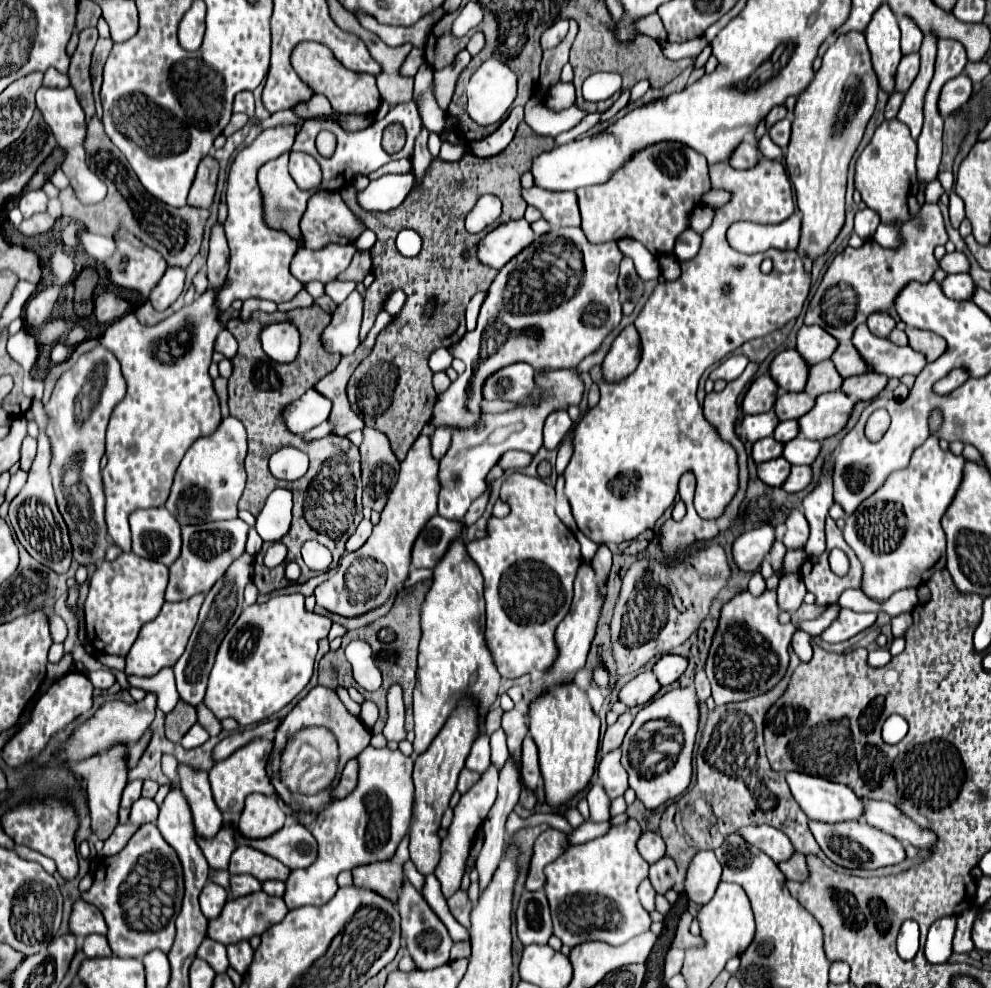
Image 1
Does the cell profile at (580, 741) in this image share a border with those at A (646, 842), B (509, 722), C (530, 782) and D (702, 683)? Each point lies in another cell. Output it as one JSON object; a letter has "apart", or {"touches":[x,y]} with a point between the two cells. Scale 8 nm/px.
{"A":"apart","B":{"touches":[526,721]},"C":{"touches":[538,753]},"D":"apart"}

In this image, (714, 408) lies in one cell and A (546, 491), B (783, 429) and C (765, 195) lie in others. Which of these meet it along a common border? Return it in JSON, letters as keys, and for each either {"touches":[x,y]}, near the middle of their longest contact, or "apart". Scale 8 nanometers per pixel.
{"A":"apart","B":"apart","C":{"touches":[714,425]}}

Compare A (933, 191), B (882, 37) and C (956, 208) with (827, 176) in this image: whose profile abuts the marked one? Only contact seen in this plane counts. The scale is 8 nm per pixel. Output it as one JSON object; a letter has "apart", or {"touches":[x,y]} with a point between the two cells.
{"A":"apart","B":{"touches":[871,60]},"C":"apart"}

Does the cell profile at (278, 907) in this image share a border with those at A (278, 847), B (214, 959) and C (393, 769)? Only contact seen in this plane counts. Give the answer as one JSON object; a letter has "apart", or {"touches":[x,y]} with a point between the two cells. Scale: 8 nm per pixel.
{"A":"apart","B":{"touches":[216,940]},"C":{"touches":[285,903]}}

